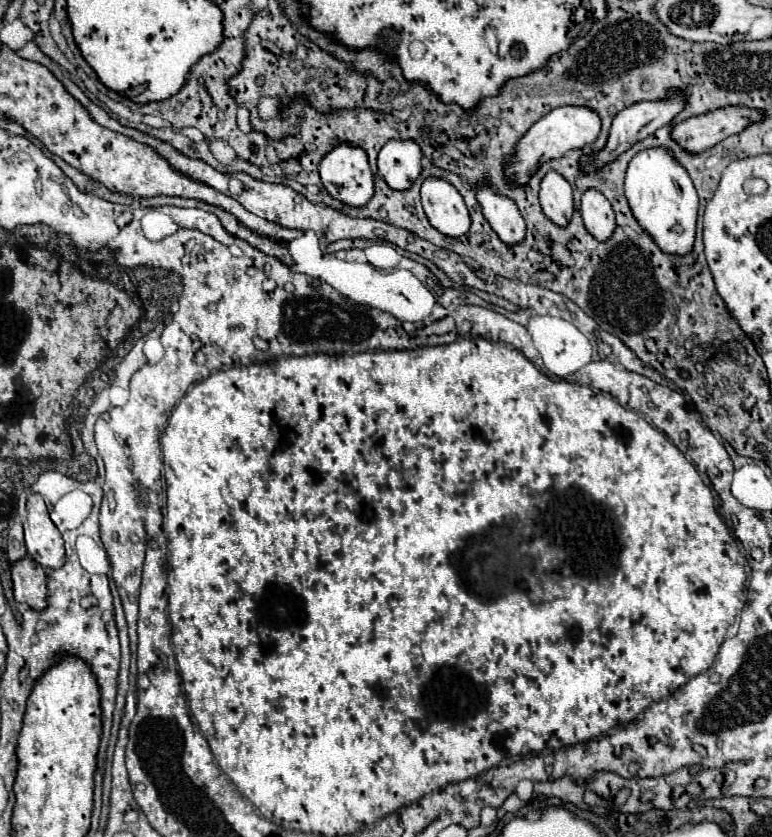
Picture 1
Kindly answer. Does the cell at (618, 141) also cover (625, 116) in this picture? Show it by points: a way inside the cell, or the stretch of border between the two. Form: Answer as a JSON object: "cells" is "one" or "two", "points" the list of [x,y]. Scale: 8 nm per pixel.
{"cells":"one","points":[[621,130]]}

